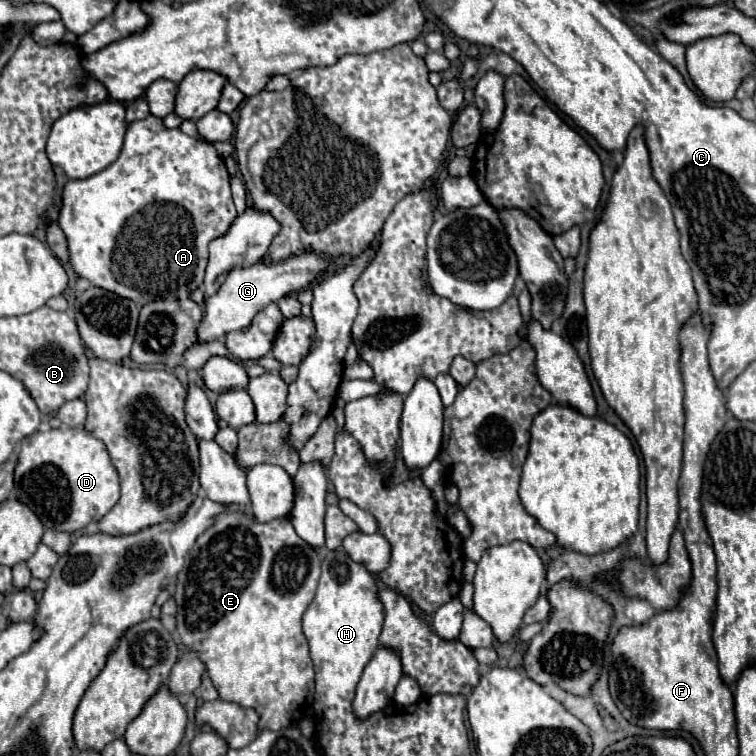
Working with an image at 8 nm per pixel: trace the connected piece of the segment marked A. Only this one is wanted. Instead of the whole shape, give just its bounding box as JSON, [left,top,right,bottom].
[60,117,236,305]

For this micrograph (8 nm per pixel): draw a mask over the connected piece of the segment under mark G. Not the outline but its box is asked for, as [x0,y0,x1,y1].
[196,253,328,343]

